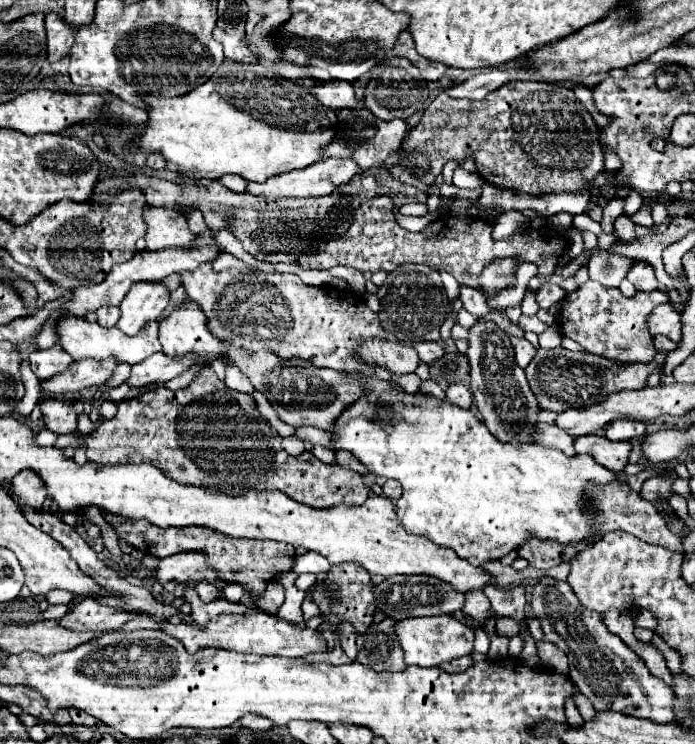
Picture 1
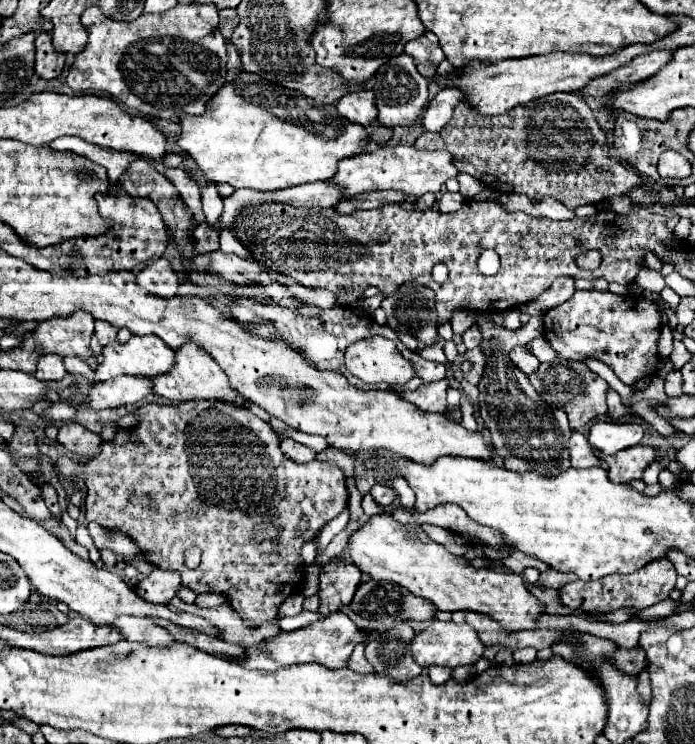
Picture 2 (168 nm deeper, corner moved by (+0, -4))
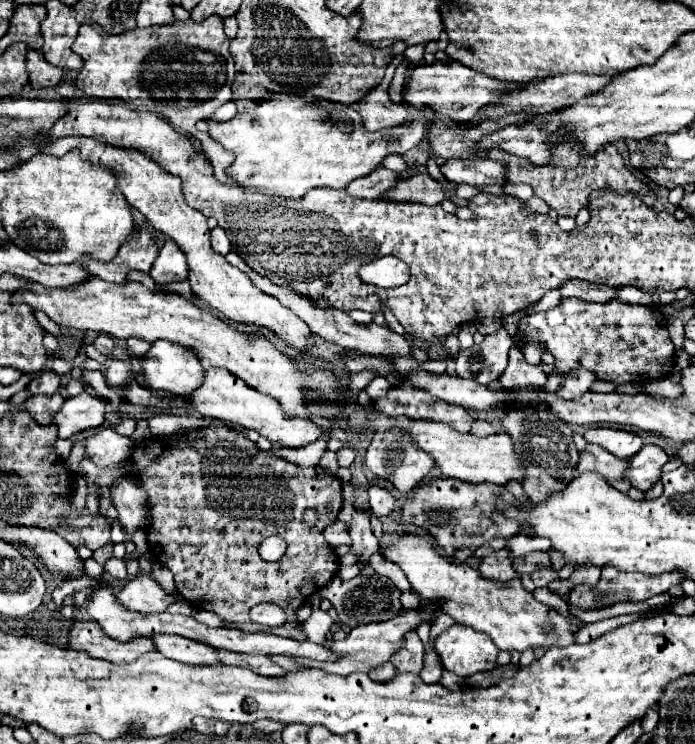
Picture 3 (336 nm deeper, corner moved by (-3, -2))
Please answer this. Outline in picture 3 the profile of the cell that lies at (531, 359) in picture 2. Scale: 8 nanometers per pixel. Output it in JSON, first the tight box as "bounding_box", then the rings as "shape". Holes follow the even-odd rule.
{"bounding_box":[500,345,546,389],"shape":[[[514,345],[510,349],[510,361],[508,361],[508,367],[506,367],[504,375],[500,377],[500,383],[502,383],[504,389],[522,387],[522,385],[542,387],[546,383],[546,373],[542,371],[540,365],[526,363],[526,359],[522,355],[522,349]]]}

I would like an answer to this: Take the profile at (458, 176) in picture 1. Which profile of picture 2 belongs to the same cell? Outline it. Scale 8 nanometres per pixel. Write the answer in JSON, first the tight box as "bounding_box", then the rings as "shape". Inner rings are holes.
{"bounding_box":[331,145,461,197],"shape":[[[387,145],[353,159],[343,159],[337,171],[337,179],[331,179],[331,183],[343,187],[345,195],[351,197],[377,189],[399,189],[411,197],[421,197],[425,193],[439,193],[447,179],[456,178],[461,173],[453,161],[455,157],[449,151],[419,151],[415,147]]]}

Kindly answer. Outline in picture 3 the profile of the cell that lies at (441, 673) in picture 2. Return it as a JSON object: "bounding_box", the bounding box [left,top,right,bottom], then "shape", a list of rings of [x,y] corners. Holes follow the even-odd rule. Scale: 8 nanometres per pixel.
{"bounding_box":[420,649,444,683],"shape":[[[426,649],[426,653],[424,653],[424,669],[420,673],[422,681],[424,683],[438,683],[440,677],[442,677],[442,671],[444,671],[444,667],[440,665],[438,655],[432,649]]]}

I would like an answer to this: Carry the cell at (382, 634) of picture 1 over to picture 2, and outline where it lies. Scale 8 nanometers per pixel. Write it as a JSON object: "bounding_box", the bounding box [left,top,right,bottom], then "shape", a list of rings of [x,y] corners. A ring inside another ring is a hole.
{"bounding_box":[365,623,423,681],"shape":[[[399,623],[395,629],[375,635],[365,647],[365,657],[373,663],[375,673],[389,675],[395,681],[407,681],[421,675],[423,667],[415,663],[409,651],[413,637],[415,631],[409,623]]]}

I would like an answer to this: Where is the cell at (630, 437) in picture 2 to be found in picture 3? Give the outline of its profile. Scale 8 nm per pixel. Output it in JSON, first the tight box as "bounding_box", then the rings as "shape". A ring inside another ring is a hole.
{"bounding_box":[584,427,644,457],"shape":[[[596,427],[596,429],[588,429],[584,433],[584,439],[588,443],[596,443],[600,447],[604,447],[606,451],[614,453],[616,457],[632,457],[634,453],[638,453],[644,445],[642,437],[636,433],[628,433],[628,431],[620,431],[620,429],[608,429],[608,427]]]}

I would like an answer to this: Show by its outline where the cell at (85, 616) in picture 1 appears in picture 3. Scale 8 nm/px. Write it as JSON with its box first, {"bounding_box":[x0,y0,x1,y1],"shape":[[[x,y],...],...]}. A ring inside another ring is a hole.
{"bounding_box":[150,635,218,665],"shape":[[[156,635],[150,637],[154,647],[164,653],[164,657],[182,661],[188,665],[212,665],[218,663],[214,649],[210,645],[200,645],[200,641],[188,641],[188,637],[176,637],[176,635]]]}

